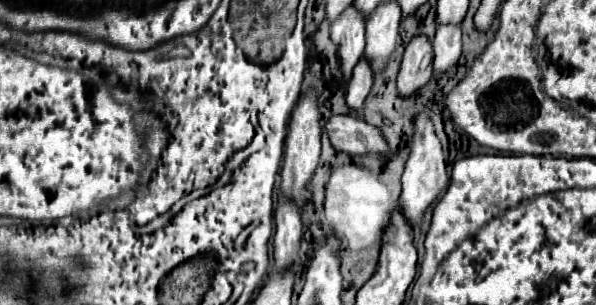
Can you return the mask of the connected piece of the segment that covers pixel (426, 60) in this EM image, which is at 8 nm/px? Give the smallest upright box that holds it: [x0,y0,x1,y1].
[398,36,432,98]

